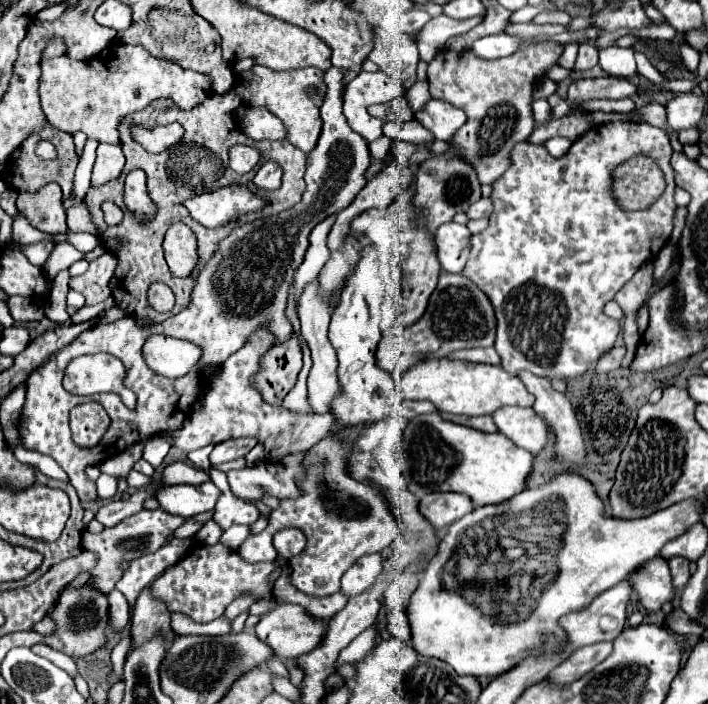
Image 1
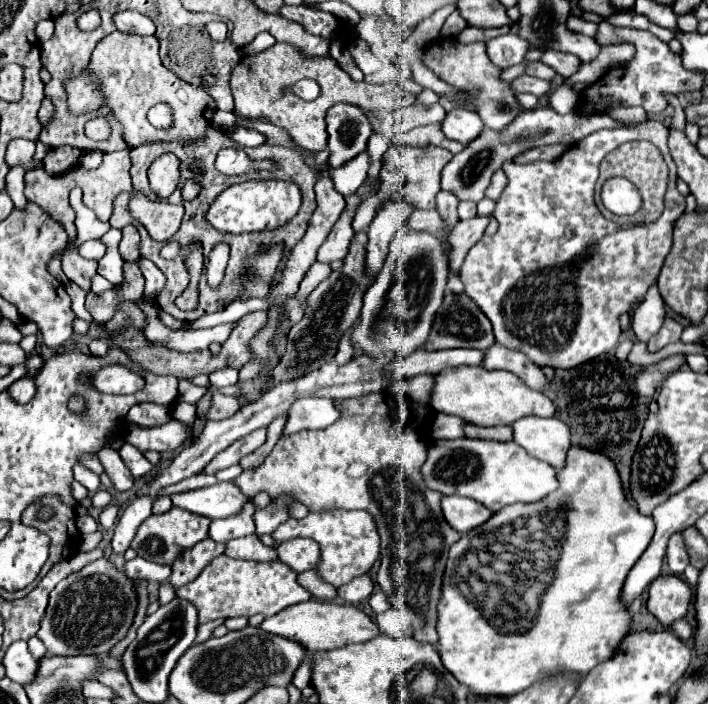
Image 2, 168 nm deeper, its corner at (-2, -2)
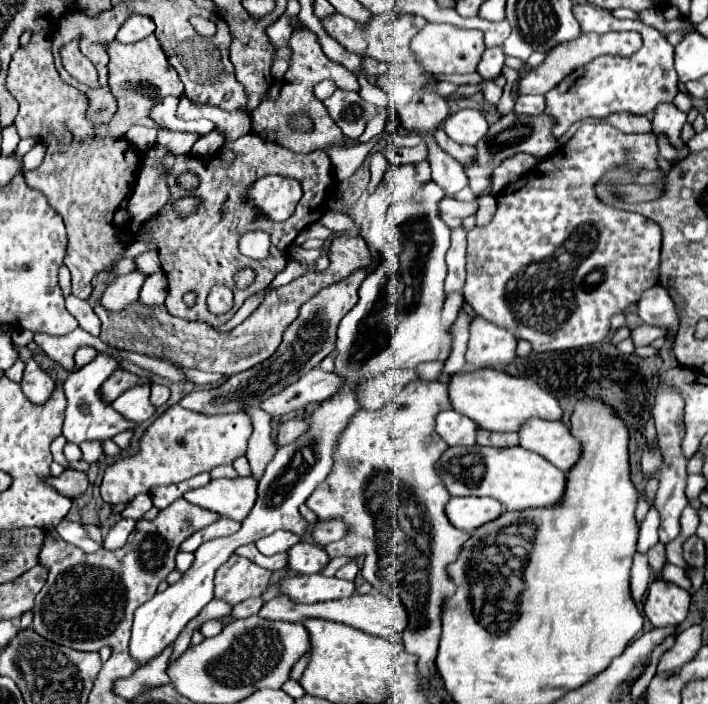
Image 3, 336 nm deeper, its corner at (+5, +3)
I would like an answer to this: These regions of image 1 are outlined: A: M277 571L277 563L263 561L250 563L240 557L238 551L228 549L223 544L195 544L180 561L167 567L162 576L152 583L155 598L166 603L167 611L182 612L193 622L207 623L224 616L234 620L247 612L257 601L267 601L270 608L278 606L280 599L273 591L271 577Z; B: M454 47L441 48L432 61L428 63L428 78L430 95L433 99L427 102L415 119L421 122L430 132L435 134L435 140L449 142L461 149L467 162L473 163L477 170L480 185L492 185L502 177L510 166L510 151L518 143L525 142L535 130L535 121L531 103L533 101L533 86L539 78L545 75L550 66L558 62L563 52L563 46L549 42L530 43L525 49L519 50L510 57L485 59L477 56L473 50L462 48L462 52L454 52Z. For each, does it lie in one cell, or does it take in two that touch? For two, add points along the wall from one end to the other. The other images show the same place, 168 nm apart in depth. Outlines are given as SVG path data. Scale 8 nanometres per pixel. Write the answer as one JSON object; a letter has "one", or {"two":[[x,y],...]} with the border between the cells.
{"A":{"two":[[256,599],[250,595],[238,596],[225,608],[223,614]]},"B":{"two":[[434,98],[440,98],[456,105],[468,118],[449,141]]}}

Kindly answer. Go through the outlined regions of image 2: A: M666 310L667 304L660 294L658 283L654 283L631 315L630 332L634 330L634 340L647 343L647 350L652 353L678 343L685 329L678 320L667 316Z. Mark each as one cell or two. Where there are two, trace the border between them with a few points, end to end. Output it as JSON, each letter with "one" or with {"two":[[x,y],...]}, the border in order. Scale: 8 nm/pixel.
{"A":{"two":[[666,314],[659,329],[647,343]]}}

